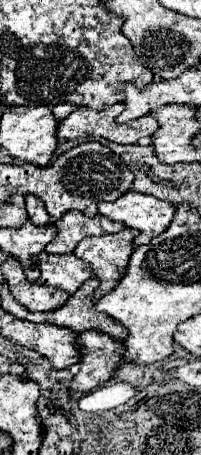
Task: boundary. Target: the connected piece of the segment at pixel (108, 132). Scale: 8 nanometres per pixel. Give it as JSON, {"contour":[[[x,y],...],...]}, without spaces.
{"contour":[[[122,102],[108,106],[104,110],[94,110],[88,106],[78,106],[68,118],[58,124],[58,140],[76,140],[86,136],[102,136],[108,142],[134,144],[142,136],[152,136],[158,128],[152,116],[142,116],[128,124],[118,124],[116,116],[122,112]]]}

